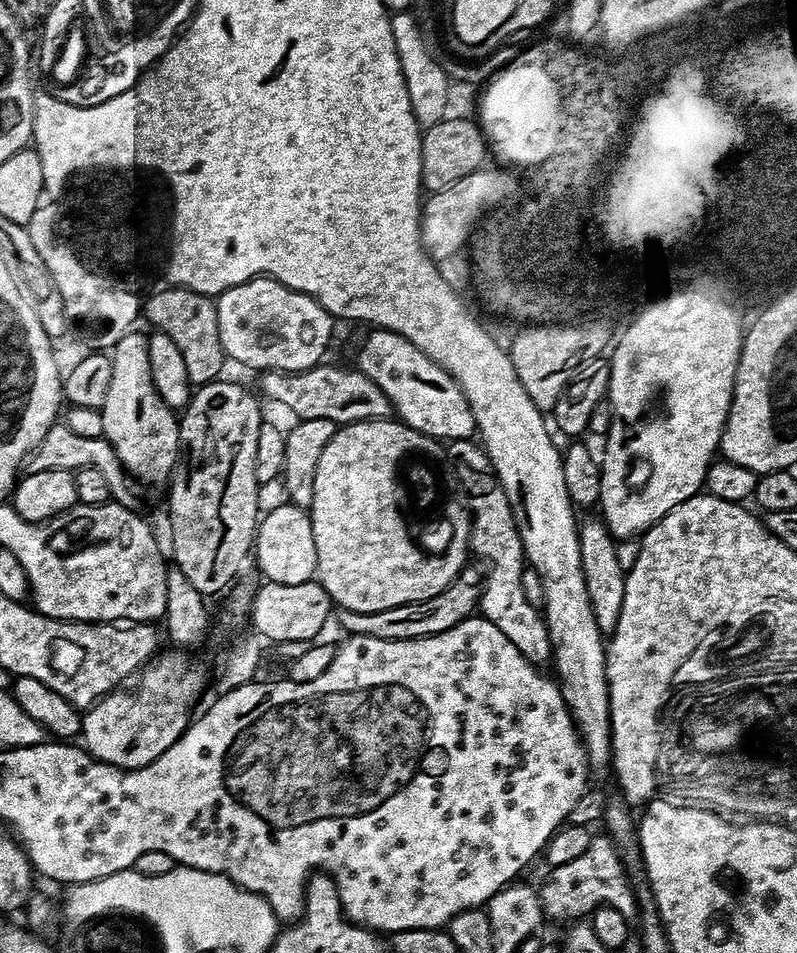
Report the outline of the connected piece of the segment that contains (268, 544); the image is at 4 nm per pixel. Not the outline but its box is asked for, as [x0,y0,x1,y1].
[254,502,316,586]

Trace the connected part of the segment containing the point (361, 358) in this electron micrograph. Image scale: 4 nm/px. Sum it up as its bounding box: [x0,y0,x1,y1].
[356,330,476,442]

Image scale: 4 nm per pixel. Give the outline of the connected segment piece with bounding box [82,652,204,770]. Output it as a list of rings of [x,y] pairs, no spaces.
[[[172,652],[159,656],[143,669],[144,677],[137,688],[129,692],[113,690],[83,713],[83,747],[104,764],[125,770],[146,766],[188,727],[188,711],[204,688],[204,676],[200,672],[188,672],[187,666]]]

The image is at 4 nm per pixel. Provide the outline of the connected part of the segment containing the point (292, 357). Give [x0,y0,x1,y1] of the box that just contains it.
[217,276,333,372]

